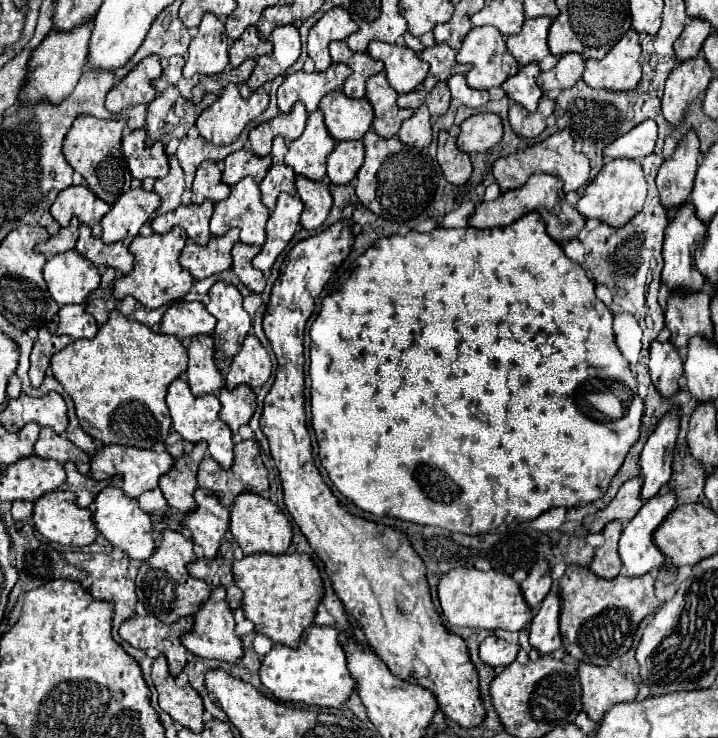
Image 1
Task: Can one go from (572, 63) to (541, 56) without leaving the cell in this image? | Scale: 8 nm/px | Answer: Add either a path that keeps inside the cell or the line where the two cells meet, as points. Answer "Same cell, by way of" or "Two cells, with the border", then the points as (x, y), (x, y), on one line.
Two cells, with the border (542, 71), (552, 70), (557, 65), (558, 57)

